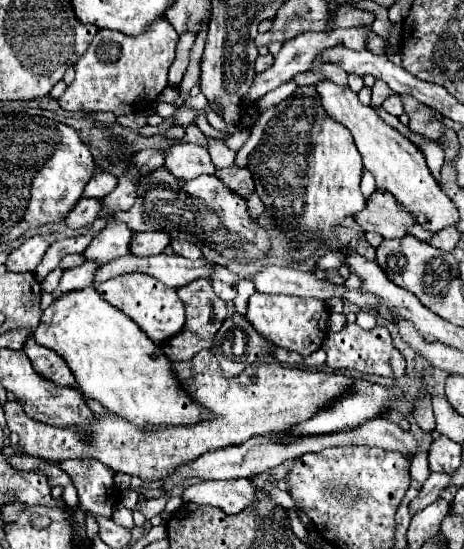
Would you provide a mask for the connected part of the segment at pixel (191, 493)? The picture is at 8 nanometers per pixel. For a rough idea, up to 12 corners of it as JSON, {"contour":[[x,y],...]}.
{"contour":[[245,478],[203,480],[183,500],[237,514],[255,502]]}

